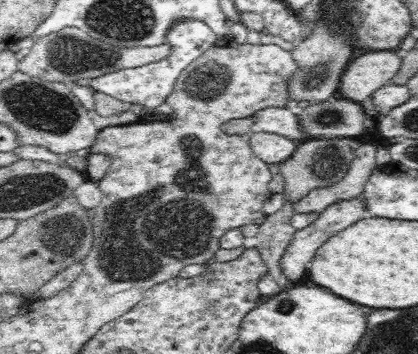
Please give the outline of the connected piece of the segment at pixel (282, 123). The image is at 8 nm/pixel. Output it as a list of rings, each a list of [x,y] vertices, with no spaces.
[[[269,107],[257,110],[252,116],[255,130],[284,135],[293,141],[304,141],[310,136],[303,131],[295,110]]]

